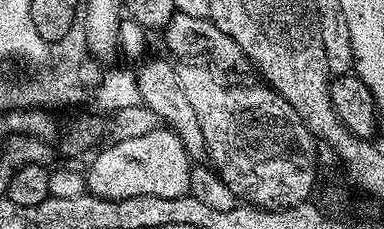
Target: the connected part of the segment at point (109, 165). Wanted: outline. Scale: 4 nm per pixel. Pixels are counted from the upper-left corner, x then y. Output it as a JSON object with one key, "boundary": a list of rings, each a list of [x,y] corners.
{"boundary":[[[169,128],[145,132],[145,136],[133,140],[111,142],[108,147],[108,150],[100,149],[92,157],[91,167],[85,170],[86,189],[90,193],[99,198],[129,196],[181,198],[188,193],[193,162],[188,158],[179,137]]]}

